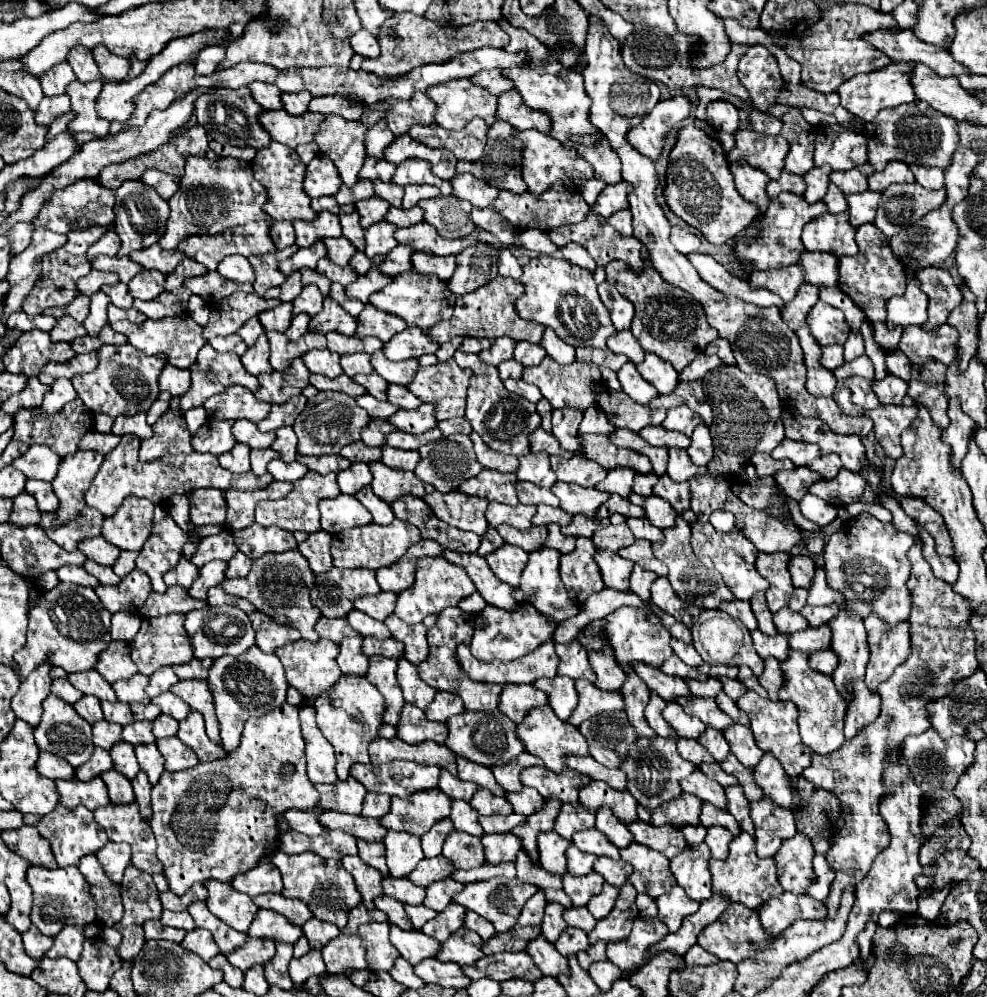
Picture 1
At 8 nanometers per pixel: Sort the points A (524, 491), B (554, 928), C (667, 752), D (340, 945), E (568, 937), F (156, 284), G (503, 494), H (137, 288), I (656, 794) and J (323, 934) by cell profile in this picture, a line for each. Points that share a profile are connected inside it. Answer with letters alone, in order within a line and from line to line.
A
B
C I
D
E
F H
G
J

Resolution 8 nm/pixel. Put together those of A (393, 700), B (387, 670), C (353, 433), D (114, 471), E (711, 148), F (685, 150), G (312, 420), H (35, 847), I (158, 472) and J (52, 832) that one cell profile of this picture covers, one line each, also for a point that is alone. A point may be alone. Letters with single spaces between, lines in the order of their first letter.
A B
C G
D I
E F
H
J

